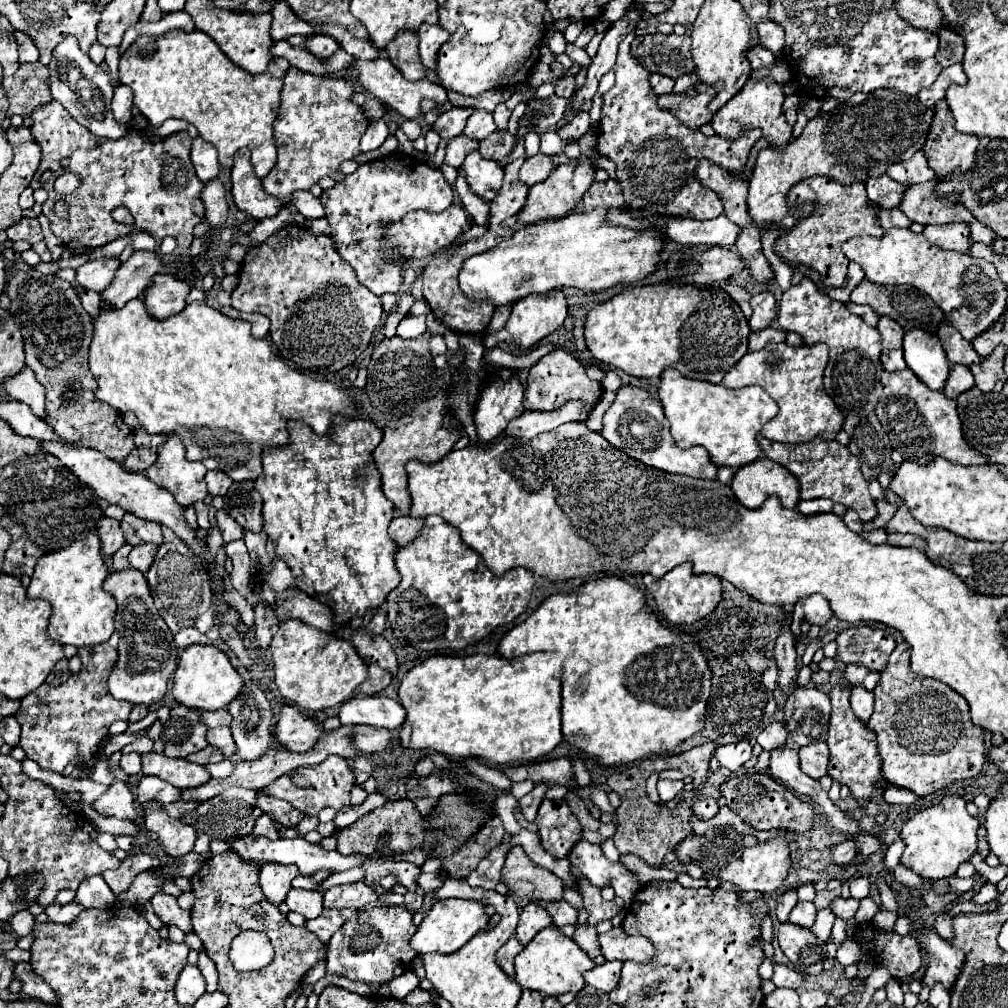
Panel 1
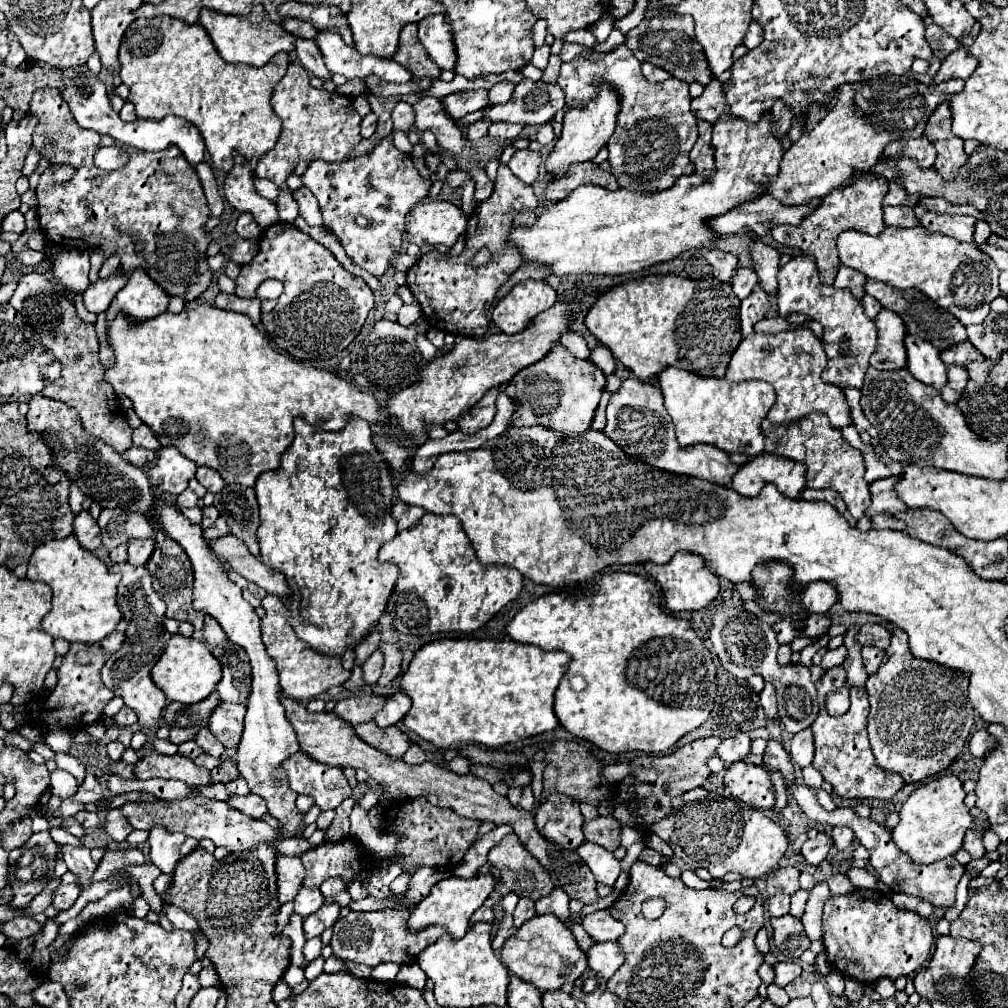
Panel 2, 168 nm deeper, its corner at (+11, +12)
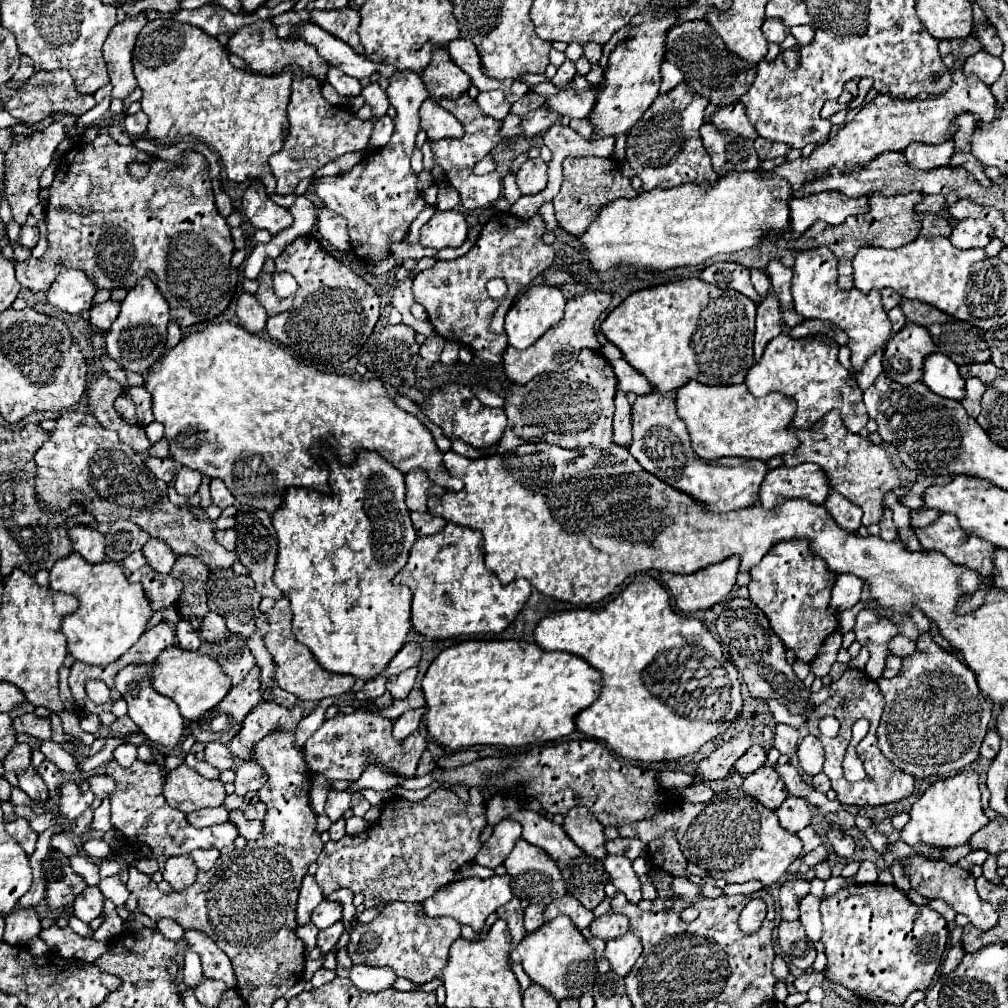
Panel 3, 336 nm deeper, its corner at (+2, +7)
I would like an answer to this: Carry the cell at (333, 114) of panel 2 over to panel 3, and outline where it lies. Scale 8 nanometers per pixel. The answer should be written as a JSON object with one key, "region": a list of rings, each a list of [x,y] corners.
{"region":[[[312,75],[298,77],[292,81],[292,95],[288,103],[290,133],[284,149],[270,157],[272,175],[276,177],[276,193],[290,195],[304,177],[314,177],[326,163],[338,159],[350,151],[362,151],[372,137],[372,121],[356,119],[356,115],[344,107],[330,105],[322,93],[320,83]]]}

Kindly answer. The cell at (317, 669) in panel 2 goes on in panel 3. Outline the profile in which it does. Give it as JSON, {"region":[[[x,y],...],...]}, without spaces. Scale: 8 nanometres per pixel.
{"region":[[[286,597],[276,601],[276,605],[266,613],[266,619],[270,623],[270,631],[266,633],[264,643],[266,643],[266,649],[270,651],[276,667],[278,667],[276,669],[276,683],[282,689],[286,689],[288,693],[294,693],[298,699],[312,701],[312,703],[318,703],[324,697],[340,695],[340,693],[352,689],[352,685],[354,685],[352,675],[340,675],[340,673],[330,673],[330,671],[322,669],[320,663],[310,653],[310,649],[296,641],[296,637],[292,633],[292,625],[290,625],[292,623],[292,611],[290,611],[290,603]]]}

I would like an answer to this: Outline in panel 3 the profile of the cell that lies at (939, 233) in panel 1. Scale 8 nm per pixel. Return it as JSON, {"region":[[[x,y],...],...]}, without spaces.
{"region":[[[962,219],[952,227],[950,243],[958,249],[972,249],[972,247],[986,247],[994,237],[992,227],[980,219]]]}

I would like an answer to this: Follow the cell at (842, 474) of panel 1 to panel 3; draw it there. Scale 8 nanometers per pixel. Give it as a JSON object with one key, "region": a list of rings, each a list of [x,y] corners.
{"region":[[[830,411],[826,417],[822,417],[810,429],[790,427],[790,431],[796,435],[800,445],[794,451],[788,451],[782,455],[784,465],[794,467],[794,465],[800,465],[806,461],[820,465],[828,477],[830,489],[838,491],[840,495],[844,495],[846,499],[850,499],[852,503],[862,507],[862,511],[864,511],[862,525],[866,525],[866,527],[876,525],[884,513],[884,509],[882,509],[884,493],[902,485],[896,475],[894,463],[890,461],[890,455],[880,445],[872,445],[868,439],[864,439],[856,433],[850,433],[844,427],[838,411]]]}

